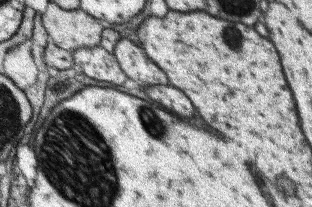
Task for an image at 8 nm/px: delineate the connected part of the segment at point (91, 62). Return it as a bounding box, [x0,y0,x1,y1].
[74,46,129,86]

